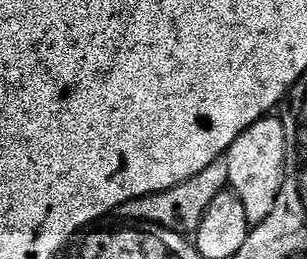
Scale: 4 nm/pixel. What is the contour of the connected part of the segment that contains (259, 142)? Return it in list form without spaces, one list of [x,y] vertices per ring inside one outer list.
[[[265,117],[250,125],[229,145],[226,152],[227,182],[242,201],[242,205],[246,205],[246,215],[252,225],[262,222],[274,209],[286,175],[284,158],[287,155],[289,158],[290,155],[289,128],[287,131],[282,120],[272,118]]]

